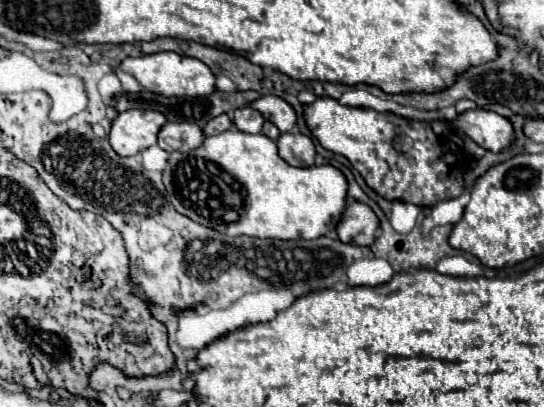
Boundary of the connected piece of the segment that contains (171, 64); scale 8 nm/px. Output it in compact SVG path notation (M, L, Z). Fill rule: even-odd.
M155 53L145 57L127 57L115 69L117 79L125 91L149 91L165 97L203 97L215 91L215 77L205 63L193 57L183 57L177 53Z

